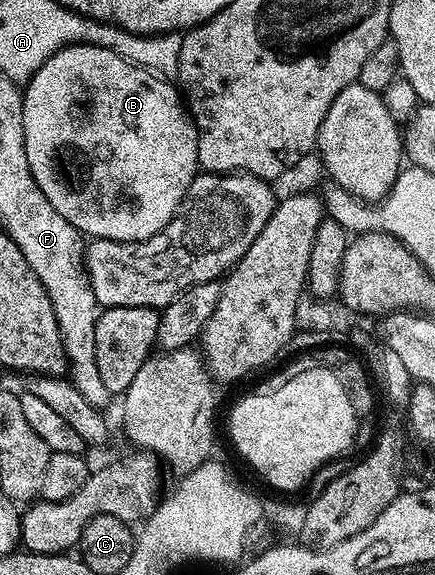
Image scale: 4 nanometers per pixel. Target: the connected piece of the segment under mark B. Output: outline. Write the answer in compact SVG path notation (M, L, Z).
M66 44L58 52L51 54L51 58L47 58L47 62L39 66L39 70L35 70L35 74L23 88L23 142L27 150L27 166L31 166L31 174L39 190L43 190L47 202L51 202L51 206L55 206L55 210L59 210L59 214L63 214L63 218L71 222L71 226L75 226L86 237L98 240L146 240L159 234L159 230L163 230L163 226L171 222L193 177L199 172L197 127L193 125L193 118L180 91L166 77L135 64L132 60L126 60L112 48L104 48L99 44Z

